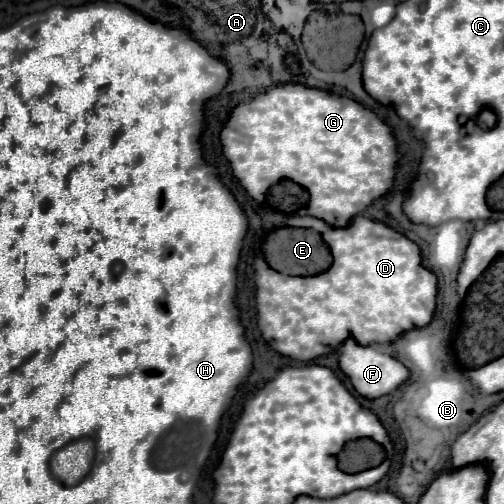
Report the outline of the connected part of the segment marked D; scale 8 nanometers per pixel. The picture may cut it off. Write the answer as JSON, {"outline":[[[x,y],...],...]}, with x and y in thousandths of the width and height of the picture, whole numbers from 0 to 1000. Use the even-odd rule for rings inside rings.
{"outline":[[[575,429],[563,444],[571,448],[599,448],[599,452],[627,452],[635,456],[643,480],[659,492],[663,524],[635,548],[619,552],[583,552],[563,548],[532,526],[520,512],[504,518],[508,607],[512,607],[512,651],[528,679],[556,702],[575,706],[595,718],[623,714],[639,702],[667,698],[687,671],[706,671],[710,683],[738,683],[738,679],[774,679],[798,667],[817,651],[837,651],[857,639],[857,623],[865,615],[865,583],[869,583],[869,556],[865,544],[853,540],[837,524],[833,492],[825,480],[806,472],[798,460],[782,452],[734,437],[726,429],[706,429],[690,452],[663,452],[635,433],[619,429]],[[599,639],[615,639],[615,647],[591,647]]]}

